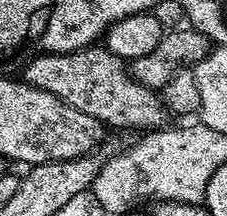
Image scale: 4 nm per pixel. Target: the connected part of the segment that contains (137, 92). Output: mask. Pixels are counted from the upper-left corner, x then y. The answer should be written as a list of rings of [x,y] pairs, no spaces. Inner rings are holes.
[[[103,44],[68,54],[36,54],[22,70],[22,81],[57,96],[57,100],[65,100],[65,104],[93,116],[93,120],[103,123],[104,127],[120,126],[123,130],[148,132],[164,125],[162,97],[145,84],[137,84],[128,63],[111,54]]]

